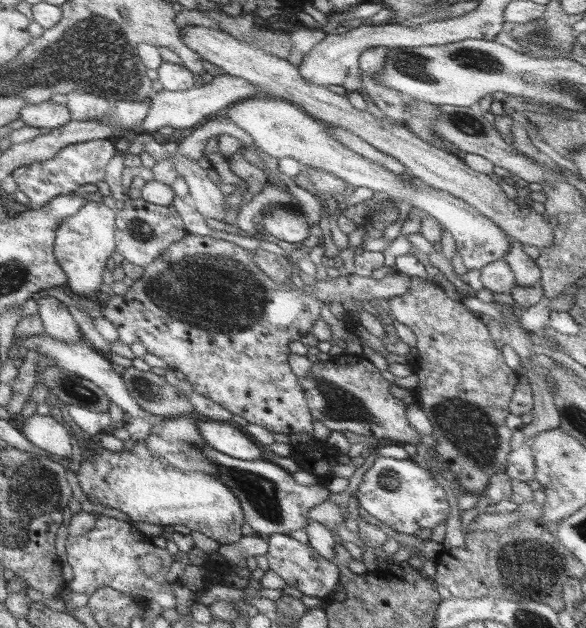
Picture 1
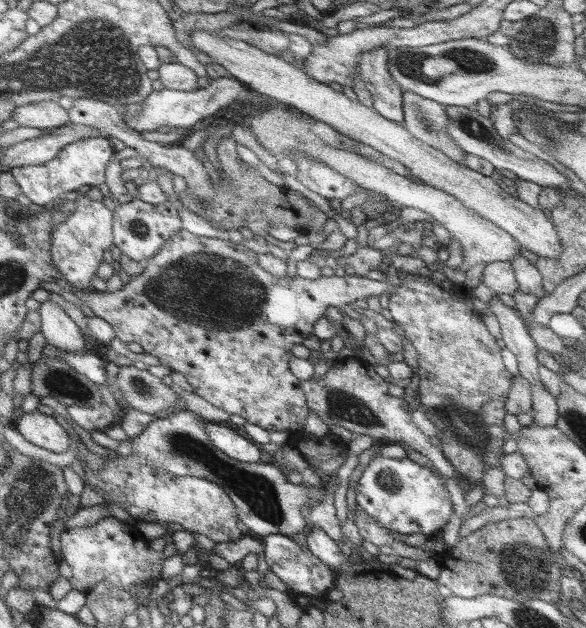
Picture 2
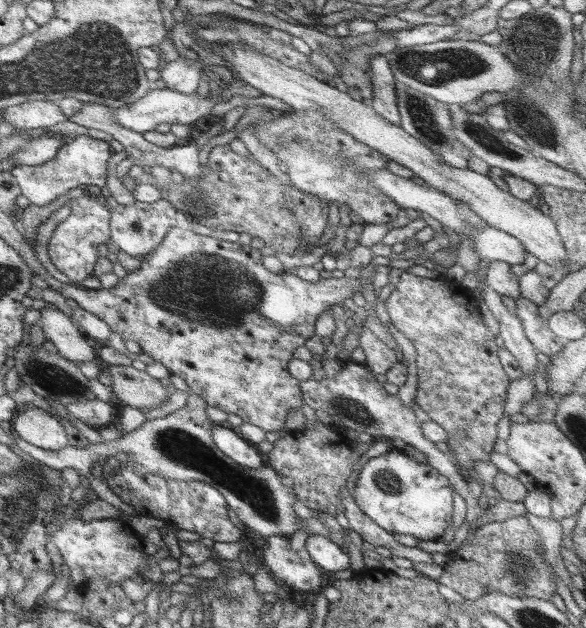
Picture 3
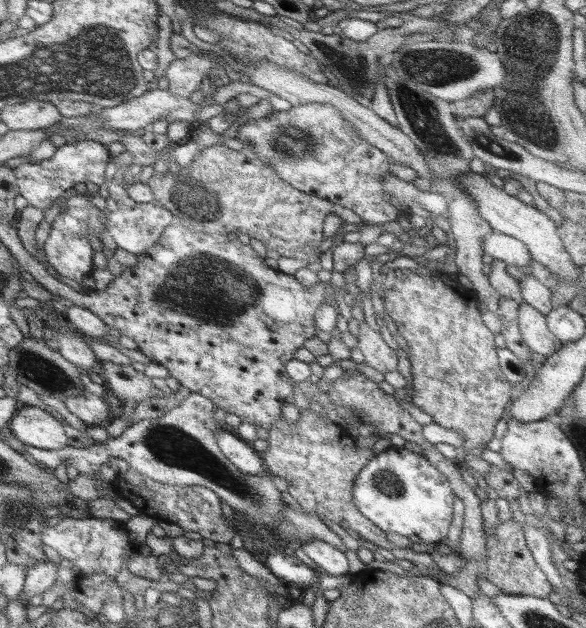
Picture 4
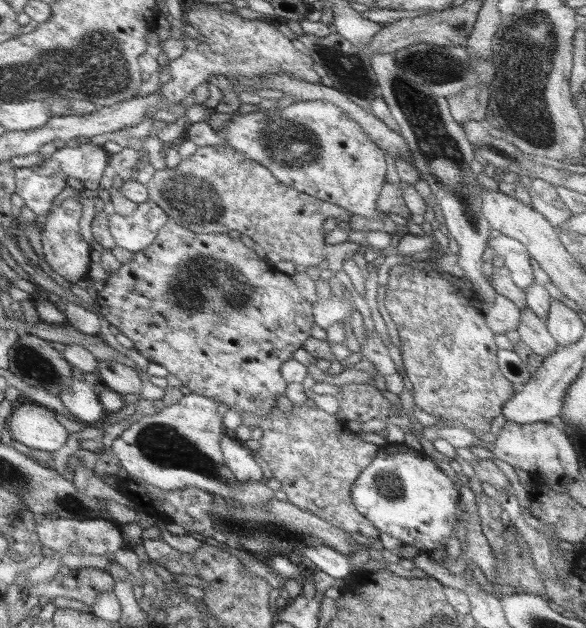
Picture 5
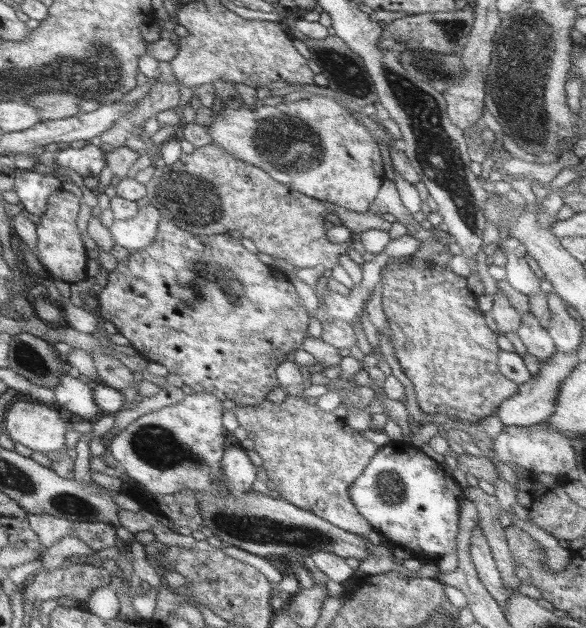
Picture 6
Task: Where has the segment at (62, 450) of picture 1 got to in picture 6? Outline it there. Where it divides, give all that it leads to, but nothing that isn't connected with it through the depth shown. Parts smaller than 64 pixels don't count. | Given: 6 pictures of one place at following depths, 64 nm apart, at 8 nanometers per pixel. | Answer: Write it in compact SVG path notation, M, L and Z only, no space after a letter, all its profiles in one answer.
M37 400L9 404L3 414L3 434L35 452L57 452L65 446L63 414Z

